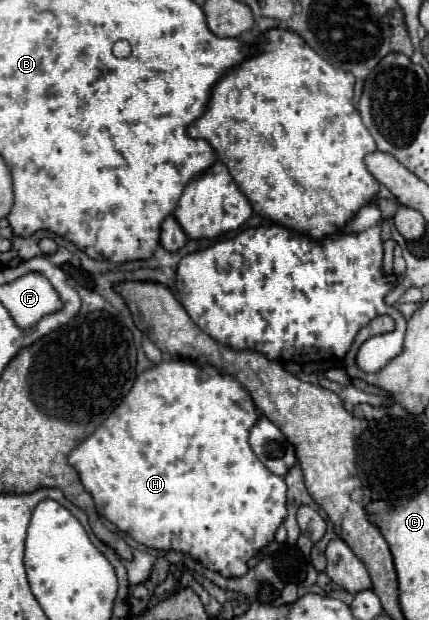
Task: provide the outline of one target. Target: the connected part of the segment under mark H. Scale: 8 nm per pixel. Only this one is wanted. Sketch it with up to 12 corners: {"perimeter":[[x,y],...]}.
{"perimeter":[[159,362],[69,464],[135,542],[227,578],[287,486],[251,394]]}

